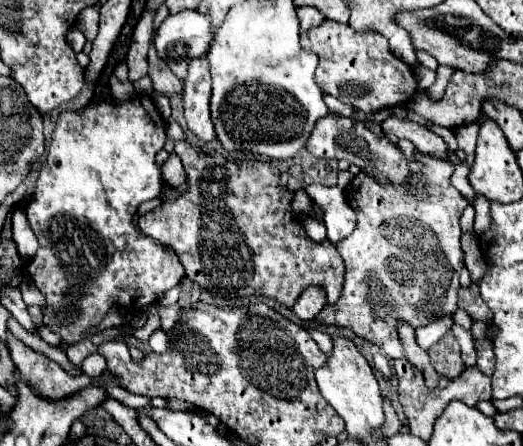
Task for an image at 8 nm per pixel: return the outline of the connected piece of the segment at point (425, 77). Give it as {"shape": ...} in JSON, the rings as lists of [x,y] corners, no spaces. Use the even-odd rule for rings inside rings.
{"shape":[[[420,65],[416,79],[418,82],[418,88],[420,90],[426,90],[436,81],[436,73]]]}

